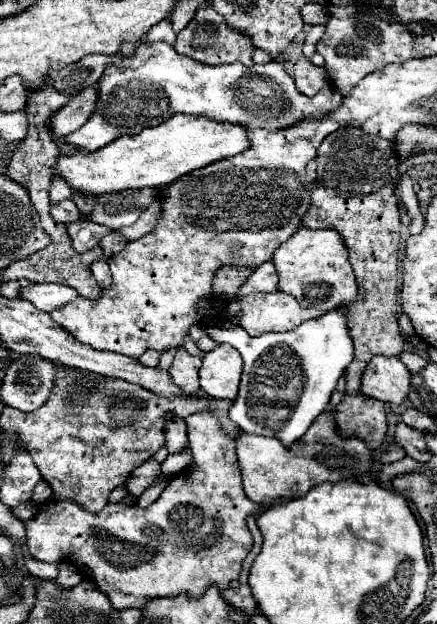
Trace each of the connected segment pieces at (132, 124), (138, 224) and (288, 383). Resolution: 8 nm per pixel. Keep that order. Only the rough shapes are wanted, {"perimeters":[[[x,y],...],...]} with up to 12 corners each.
{"perimeters":[[[164,42],[108,66],[68,144],[98,150],[174,114],[284,130],[342,104],[282,62],[210,66]],[[154,202],[132,226],[120,228],[126,240],[148,234],[160,216],[160,204]],[[342,308],[258,338],[208,326],[244,360],[228,412],[284,446],[354,356]]]}

